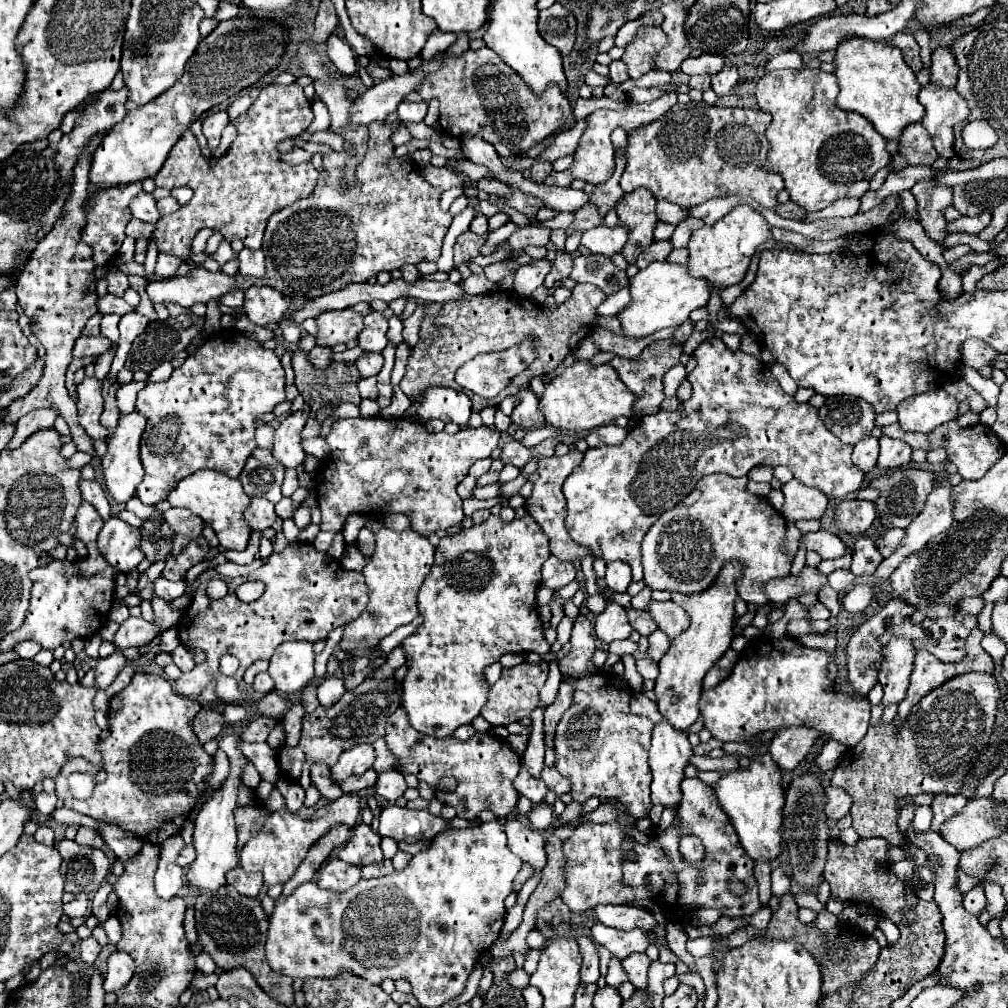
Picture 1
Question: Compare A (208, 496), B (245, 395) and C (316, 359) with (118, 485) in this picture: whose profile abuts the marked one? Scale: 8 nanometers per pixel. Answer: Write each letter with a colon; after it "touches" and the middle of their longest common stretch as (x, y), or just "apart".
A: apart
B: touches (139, 446)
C: apart

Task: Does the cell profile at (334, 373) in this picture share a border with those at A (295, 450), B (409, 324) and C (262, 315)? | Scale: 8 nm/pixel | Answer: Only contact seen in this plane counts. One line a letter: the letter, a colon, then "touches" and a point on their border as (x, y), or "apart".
A: touches (306, 420)
B: apart
C: apart

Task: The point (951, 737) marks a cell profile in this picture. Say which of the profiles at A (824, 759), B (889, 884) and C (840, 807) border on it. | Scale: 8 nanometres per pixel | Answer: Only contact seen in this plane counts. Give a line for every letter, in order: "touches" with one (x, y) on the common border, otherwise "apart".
A: touches (840, 758)
B: touches (878, 837)
C: touches (846, 793)

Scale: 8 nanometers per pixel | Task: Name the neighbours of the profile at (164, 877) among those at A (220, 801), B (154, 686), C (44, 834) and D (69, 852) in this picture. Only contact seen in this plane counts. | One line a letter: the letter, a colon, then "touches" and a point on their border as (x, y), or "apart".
A: touches (183, 876)
B: touches (169, 837)
C: apart
D: apart

